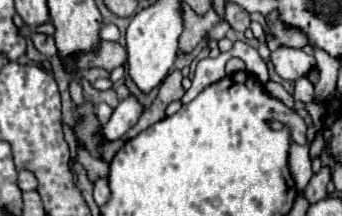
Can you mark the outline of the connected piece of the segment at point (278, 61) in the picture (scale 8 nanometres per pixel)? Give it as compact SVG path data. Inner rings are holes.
M292 48L274 50L270 54L270 62L274 64L276 74L282 76L284 80L298 80L306 76L316 64L314 56L306 54L304 50L292 50Z

